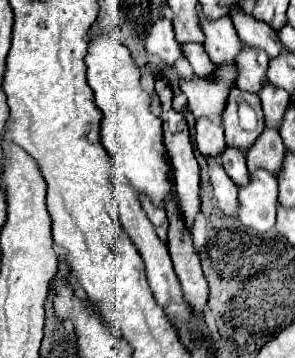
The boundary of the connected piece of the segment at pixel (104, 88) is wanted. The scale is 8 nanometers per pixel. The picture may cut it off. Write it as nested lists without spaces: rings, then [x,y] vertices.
[[[100,34],[88,42],[88,52],[84,56],[88,86],[96,96],[96,106],[102,110],[100,122],[100,142],[116,162],[116,170],[128,178],[138,194],[138,200],[156,228],[156,234],[166,242],[168,218],[162,208],[164,198],[172,192],[170,166],[166,162],[166,148],[162,140],[162,120],[150,112],[150,94],[140,86],[140,72],[134,64],[128,48],[118,44],[118,40]]]

